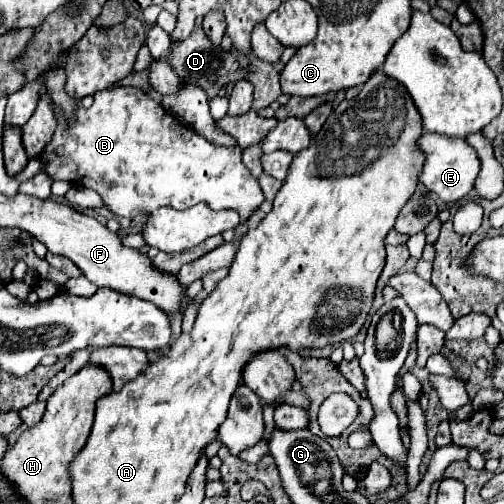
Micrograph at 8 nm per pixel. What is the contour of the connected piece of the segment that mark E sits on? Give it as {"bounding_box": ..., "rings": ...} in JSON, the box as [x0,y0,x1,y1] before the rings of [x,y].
{"bounding_box":[419,133,481,203],"rings":[[[423,133],[419,139],[419,145],[427,155],[419,181],[445,203],[455,203],[463,199],[473,189],[475,177],[479,175],[479,169],[481,169],[481,159],[477,151],[463,139],[439,137],[437,133]]]}

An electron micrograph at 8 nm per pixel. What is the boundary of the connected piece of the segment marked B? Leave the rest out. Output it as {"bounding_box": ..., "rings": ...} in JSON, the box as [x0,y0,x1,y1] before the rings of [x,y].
{"bounding_box":[41,87,263,223],"rings":[[[109,87],[109,89],[103,89],[103,91],[99,91],[97,95],[95,95],[95,101],[93,101],[93,105],[89,107],[89,109],[85,109],[85,107],[77,107],[77,121],[75,121],[75,125],[71,127],[71,129],[65,129],[63,127],[63,113],[61,113],[61,109],[55,105],[55,117],[59,119],[59,127],[57,127],[57,131],[55,131],[55,135],[53,135],[53,139],[51,139],[51,143],[43,149],[43,153],[41,153],[41,159],[45,161],[47,159],[47,173],[53,177],[53,179],[67,179],[67,181],[71,181],[71,183],[79,183],[79,185],[85,185],[85,187],[89,187],[89,189],[95,189],[99,195],[101,195],[101,199],[105,201],[105,205],[115,213],[115,215],[119,215],[119,217],[129,217],[129,219],[133,219],[135,215],[139,215],[139,213],[145,213],[145,215],[151,215],[155,209],[159,209],[159,207],[163,207],[163,205],[169,205],[169,207],[175,207],[175,209],[187,209],[187,207],[193,207],[195,203],[207,203],[207,205],[211,205],[213,209],[235,209],[235,211],[239,211],[239,215],[241,215],[241,223],[263,203],[263,193],[261,193],[261,187],[259,187],[259,183],[257,183],[257,179],[253,179],[251,177],[251,173],[249,173],[249,169],[243,165],[243,161],[241,161],[241,147],[233,147],[233,149],[223,149],[223,147],[217,147],[217,145],[211,145],[209,141],[205,141],[203,137],[199,137],[191,127],[187,127],[187,125],[183,125],[179,119],[173,119],[159,103],[155,103],[145,91],[141,91],[141,89],[135,89],[135,87]]]}

